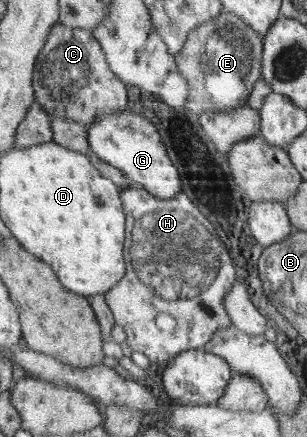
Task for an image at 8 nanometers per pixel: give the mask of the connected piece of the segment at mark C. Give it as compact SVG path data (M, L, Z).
M57 23L48 34L48 43L39 54L35 68L36 101L49 115L73 118L87 125L101 114L121 114L128 109L125 82L110 67L101 40L91 29Z

